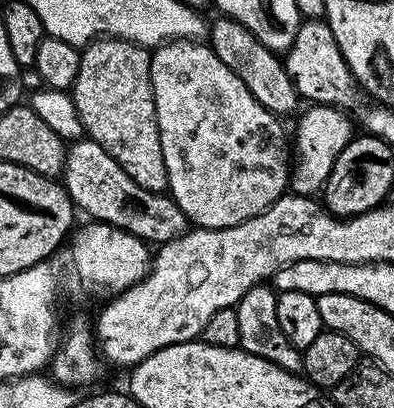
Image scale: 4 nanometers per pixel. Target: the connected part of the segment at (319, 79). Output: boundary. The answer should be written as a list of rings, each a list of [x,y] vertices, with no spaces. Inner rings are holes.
[[[325,19],[303,20],[296,31],[296,39],[285,50],[284,64],[299,98],[306,100],[307,97],[307,102],[333,105],[334,108],[353,115],[356,105],[363,105],[368,99],[366,90],[354,78],[354,72],[348,67],[336,43],[336,35],[332,35],[332,27]]]

